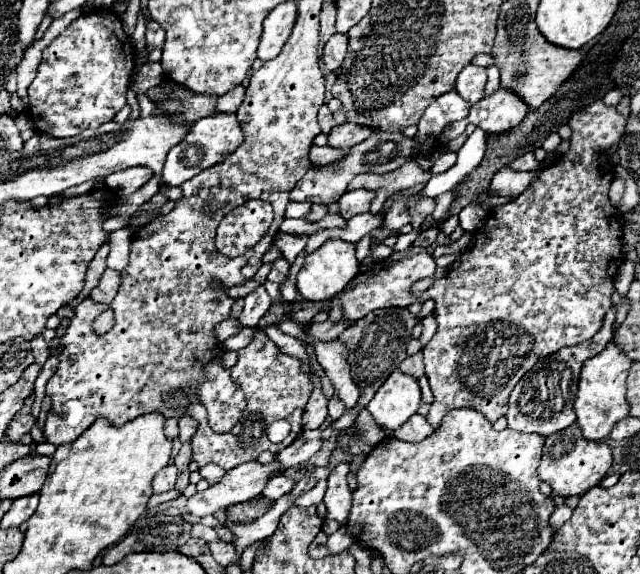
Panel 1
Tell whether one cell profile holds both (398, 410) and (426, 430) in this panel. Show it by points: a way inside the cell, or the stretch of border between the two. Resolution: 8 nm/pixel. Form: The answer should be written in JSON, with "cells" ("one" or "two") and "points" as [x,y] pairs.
{"cells":"two","points":[[385,430],[394,431],[399,429],[399,427],[401,427],[401,425],[404,425],[413,415],[415,415],[415,413],[418,413]]}

